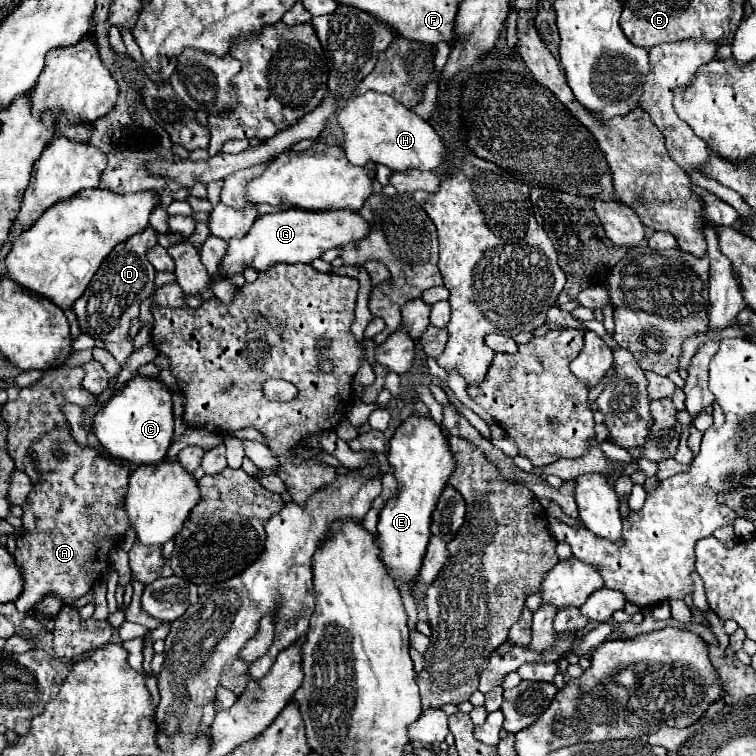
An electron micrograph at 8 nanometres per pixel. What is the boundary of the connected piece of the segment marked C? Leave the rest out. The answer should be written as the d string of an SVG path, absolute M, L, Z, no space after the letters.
M136 373L130 377L112 399L94 415L92 431L102 447L116 459L130 461L134 465L156 465L164 461L174 437L172 393L158 377L146 377Z

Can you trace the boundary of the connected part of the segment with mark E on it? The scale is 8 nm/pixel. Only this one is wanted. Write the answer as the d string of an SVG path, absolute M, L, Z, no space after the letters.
M420 415L408 417L396 429L388 447L388 461L390 465L394 465L398 493L380 511L380 519L378 519L380 559L384 559L384 565L394 579L402 577L404 581L414 583L430 539L432 511L438 503L438 497L444 491L448 475L456 467L456 461L450 453L448 439L444 437L440 425L432 417L420 417Z

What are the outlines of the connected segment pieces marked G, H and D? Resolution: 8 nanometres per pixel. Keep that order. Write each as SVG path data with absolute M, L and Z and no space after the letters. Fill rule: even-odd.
M292 207L288 211L278 211L272 215L262 215L254 221L250 233L246 233L242 239L232 239L228 243L228 253L220 263L220 273L222 277L232 277L234 273L242 273L246 267L254 267L256 271L266 271L266 267L274 265L274 263L312 263L314 259L322 257L324 251L328 249L340 249L346 243L358 241L362 237L366 237L370 231L370 225L356 213L350 209L332 209L332 211L306 211L306 209L298 209Z
M368 91L350 99L348 105L340 111L338 123L344 137L344 151L352 165L366 165L368 161L374 161L376 165L386 165L392 171L434 171L444 163L448 153L442 137L428 121L390 95L376 91Z
M154 229L132 235L126 243L120 243L102 261L102 267L94 275L90 287L74 303L76 317L80 321L82 333L94 337L96 341L124 341L130 329L130 321L138 317L138 305L154 291L154 267L144 259L146 251L156 245ZM122 301L126 305L122 307Z

